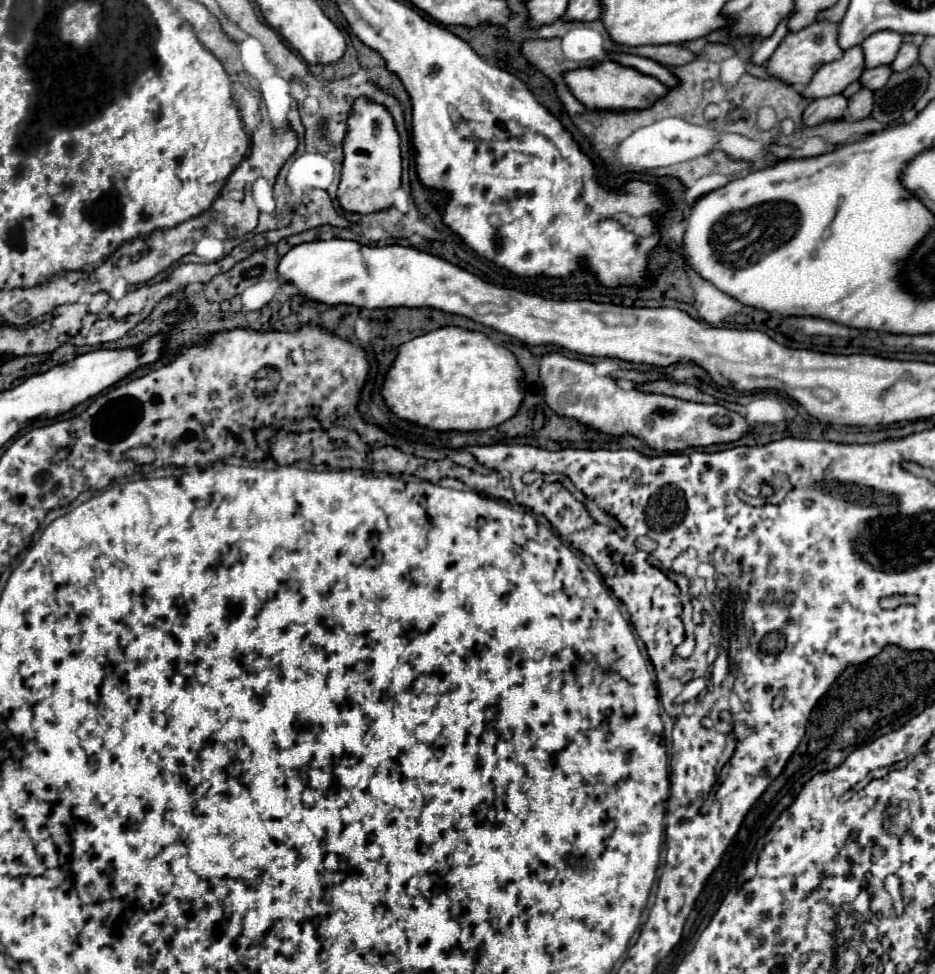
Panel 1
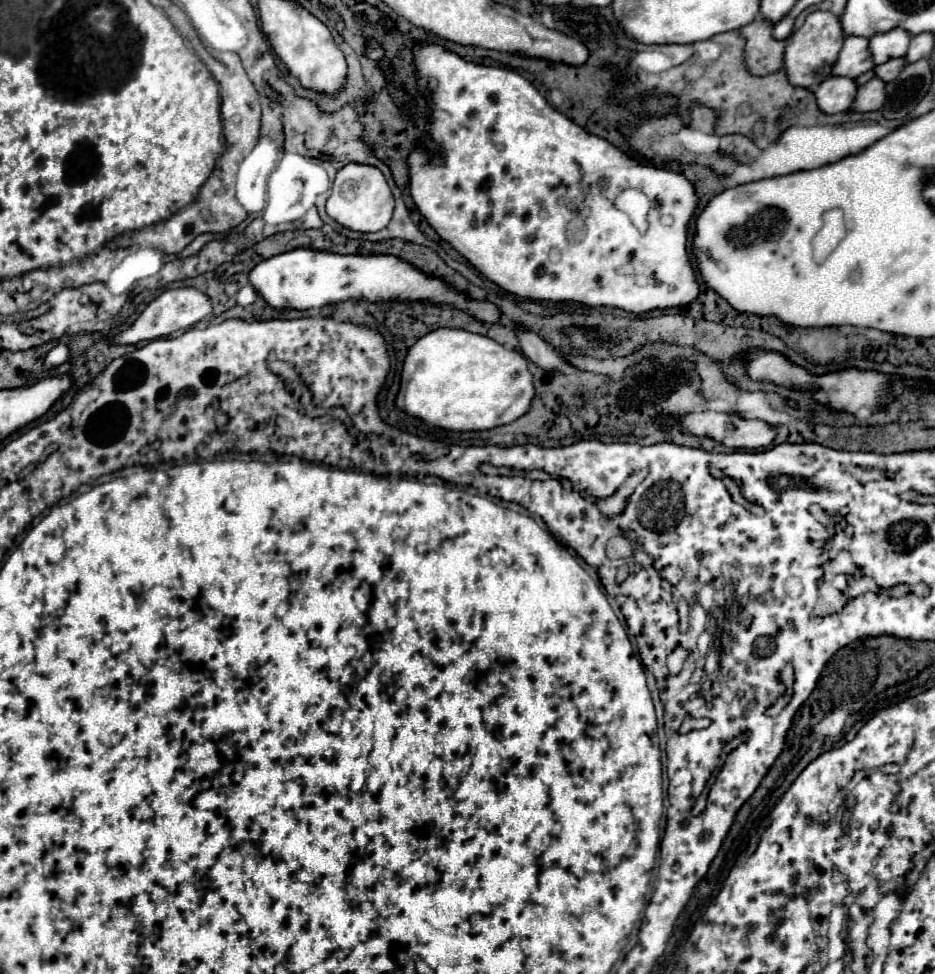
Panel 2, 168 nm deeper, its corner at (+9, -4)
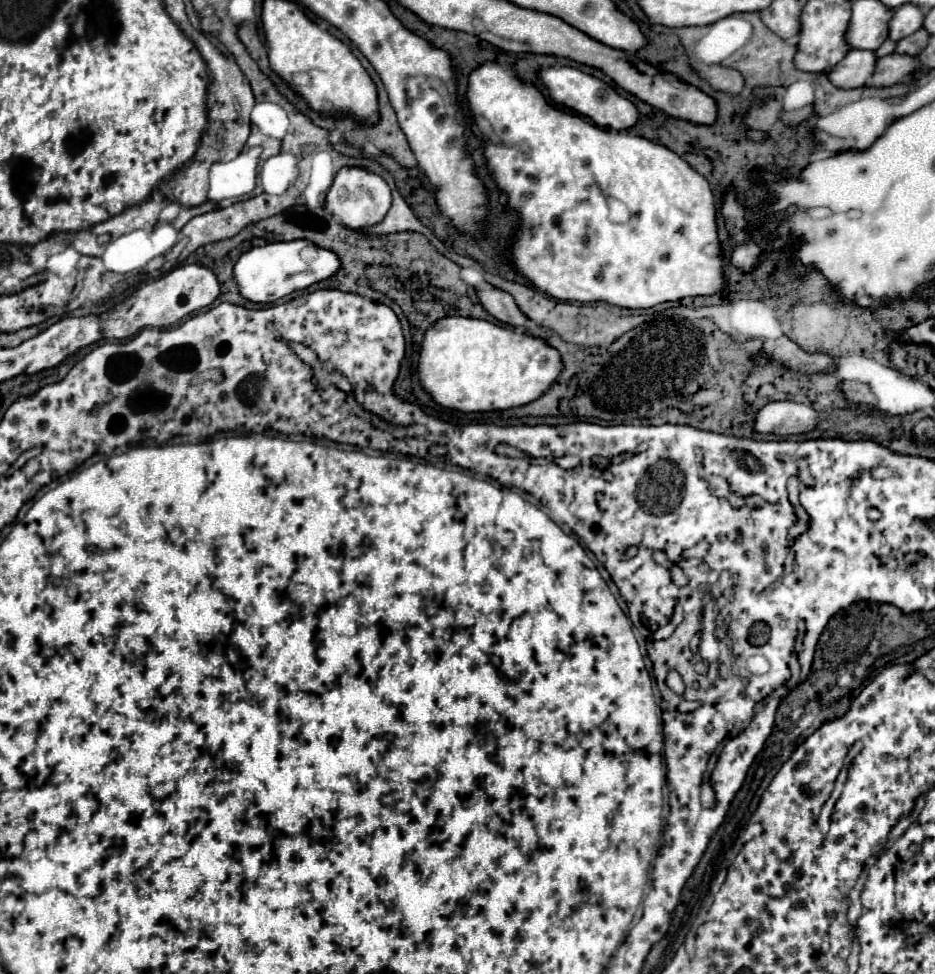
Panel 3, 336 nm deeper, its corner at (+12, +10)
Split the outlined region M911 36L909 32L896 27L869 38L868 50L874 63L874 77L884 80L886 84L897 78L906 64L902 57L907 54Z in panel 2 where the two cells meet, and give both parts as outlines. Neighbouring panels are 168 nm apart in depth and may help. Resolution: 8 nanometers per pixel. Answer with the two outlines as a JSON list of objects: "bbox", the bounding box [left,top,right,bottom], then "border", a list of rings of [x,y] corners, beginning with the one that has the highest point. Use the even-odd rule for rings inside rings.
[{"bbox":[868,27,911,65],"border":[[[896,27],[891,31],[877,33],[870,37],[868,50],[874,65],[887,63],[889,59],[904,57],[907,54],[911,36],[909,32]]]},{"bbox":[873,58,905,84],"border":[[[902,58],[889,59],[887,63],[874,65],[873,73],[877,79],[882,79],[887,84],[892,82],[900,74],[901,68],[905,65],[905,60]]]}]

